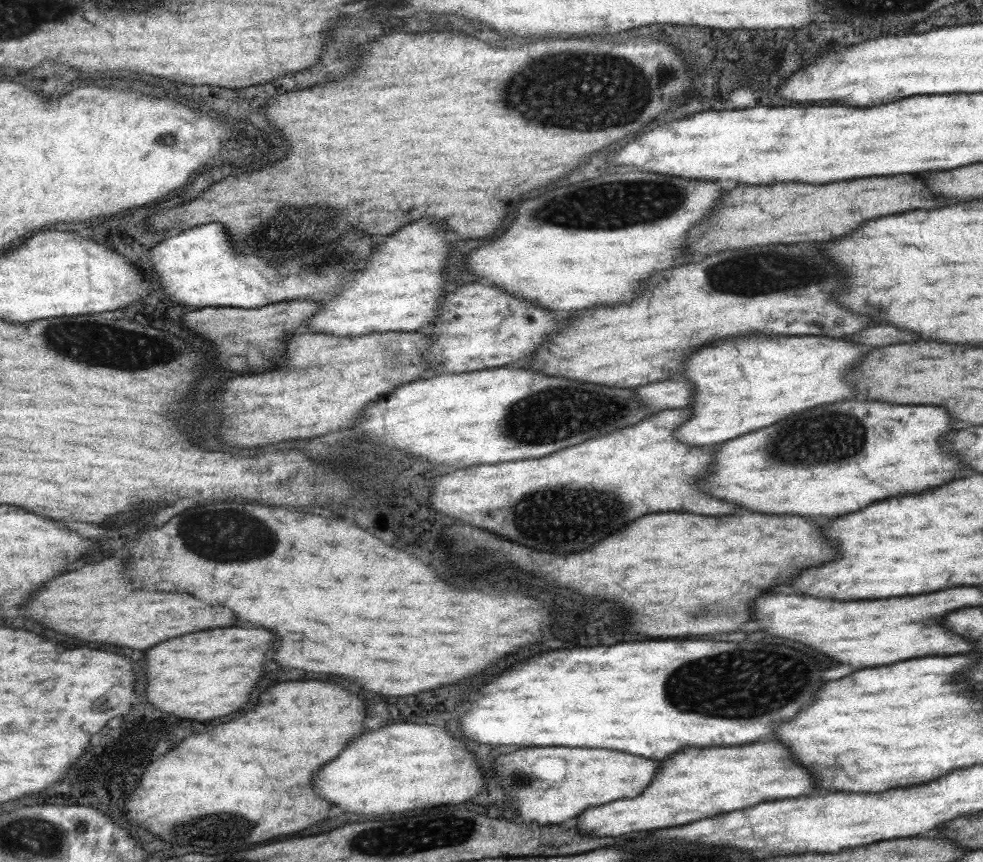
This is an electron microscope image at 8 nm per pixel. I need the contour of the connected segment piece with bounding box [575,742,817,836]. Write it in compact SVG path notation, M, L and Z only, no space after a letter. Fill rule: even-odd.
M755 742L733 748L693 747L693 750L687 750L685 747L685 750L677 751L657 764L657 774L643 794L586 808L583 814L577 815L575 828L593 836L621 836L637 830L683 826L733 810L807 796L817 791L811 774L799 766L779 742Z

